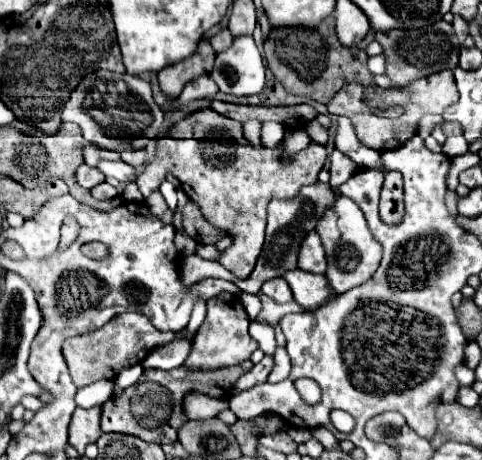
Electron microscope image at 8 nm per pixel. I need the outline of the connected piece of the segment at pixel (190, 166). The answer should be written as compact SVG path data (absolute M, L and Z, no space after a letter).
M211 109L191 113L183 121L175 123L171 127L171 133L211 135L211 139L157 139L155 159L137 177L137 185L143 197L149 197L158 190L168 172L173 173L181 181L185 195L197 203L203 217L213 227L225 231L233 239L233 245L223 255L219 255L213 245L199 245L197 255L219 261L239 279L247 279L255 267L255 261L265 241L265 215L269 201L293 199L303 185L315 183L319 171L325 165L325 147L309 143L309 147L295 153L295 159L291 159L291 163L279 163L279 151L283 151L283 145L277 145L275 149L261 145L259 149L255 149L243 137L243 129L239 123Z

